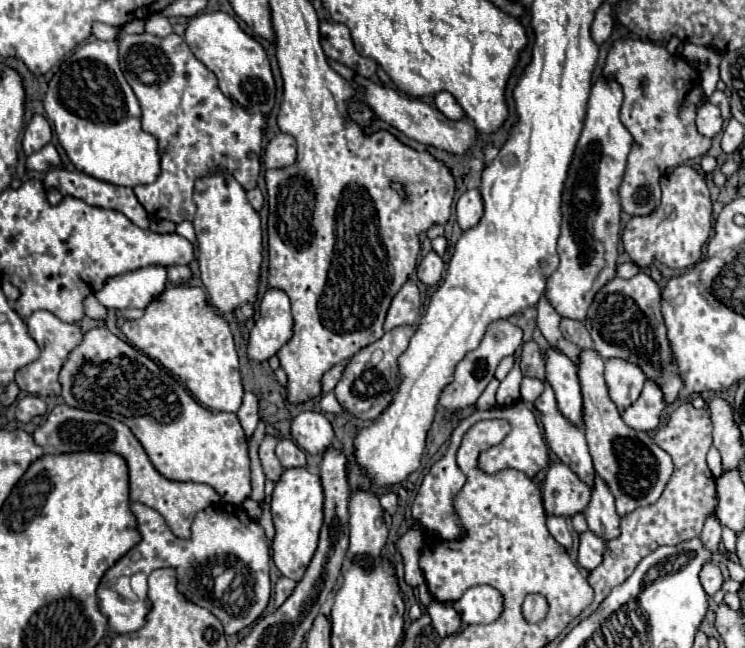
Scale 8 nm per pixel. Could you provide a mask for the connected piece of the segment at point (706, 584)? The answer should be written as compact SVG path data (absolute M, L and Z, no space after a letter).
M713 562L713 564L707 564L703 570L701 570L701 582L703 582L703 588L709 596L713 596L715 592L721 590L723 586L723 576L721 576L721 570L719 566Z

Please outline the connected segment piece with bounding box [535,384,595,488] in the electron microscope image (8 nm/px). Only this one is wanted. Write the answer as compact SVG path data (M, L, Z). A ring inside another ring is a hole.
M547 384L543 394L537 398L535 408L545 428L545 438L549 448L565 462L589 488L593 488L593 458L589 458L589 446L585 442L585 432L569 424L557 410L553 388Z

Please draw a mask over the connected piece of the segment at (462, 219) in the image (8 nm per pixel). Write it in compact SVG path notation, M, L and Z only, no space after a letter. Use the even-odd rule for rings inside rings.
M467 190L459 202L457 202L457 222L463 230L469 230L469 226L477 226L481 220L485 206L481 202L481 192L479 190Z

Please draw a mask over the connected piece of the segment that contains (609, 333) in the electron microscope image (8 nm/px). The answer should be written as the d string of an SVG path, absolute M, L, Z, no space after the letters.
M639 272L629 280L619 276L613 278L595 296L587 312L585 326L595 342L595 350L605 360L625 358L627 362L641 366L641 372L647 376L647 380L661 386L667 404L673 404L679 398L683 378L677 374L677 360L673 358L673 350L669 350L669 338L661 318L661 288L651 276Z

